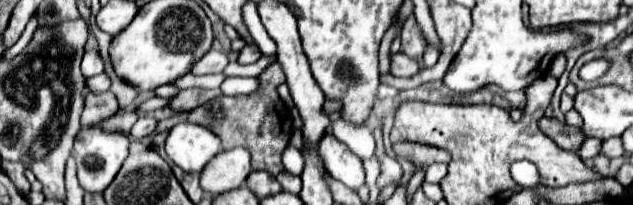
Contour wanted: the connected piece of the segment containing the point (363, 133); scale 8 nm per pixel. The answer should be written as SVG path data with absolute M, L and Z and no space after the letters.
M336 120L336 122L332 122L332 132L340 142L344 142L362 160L374 156L376 142L374 142L374 136L368 130L368 126L352 128L352 124L344 124L344 120Z

